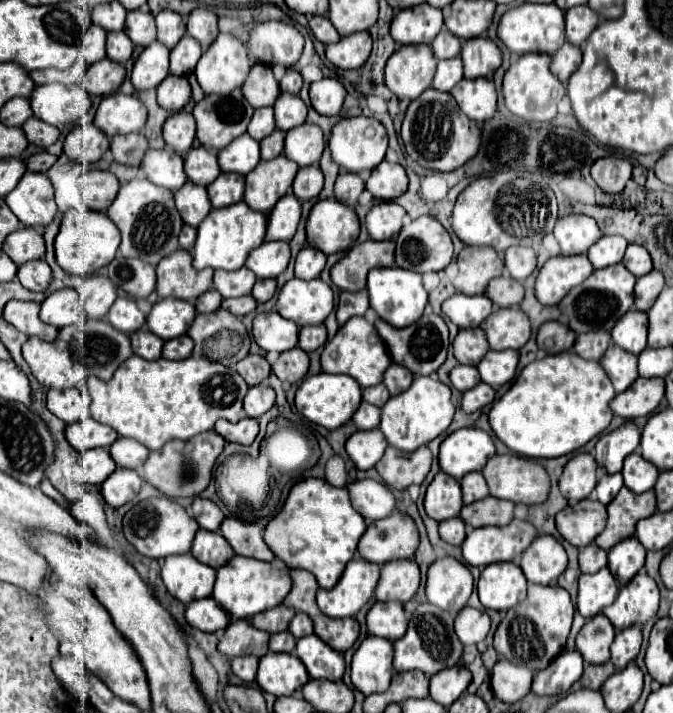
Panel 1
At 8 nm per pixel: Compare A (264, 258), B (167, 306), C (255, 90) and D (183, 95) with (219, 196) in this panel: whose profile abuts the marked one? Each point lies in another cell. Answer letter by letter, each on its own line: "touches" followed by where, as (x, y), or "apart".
A: apart
B: apart
C: apart
D: apart

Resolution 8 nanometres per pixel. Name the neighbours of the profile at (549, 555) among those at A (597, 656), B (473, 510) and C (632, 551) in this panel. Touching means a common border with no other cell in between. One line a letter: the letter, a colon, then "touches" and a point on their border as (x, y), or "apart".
A: apart
B: apart
C: apart

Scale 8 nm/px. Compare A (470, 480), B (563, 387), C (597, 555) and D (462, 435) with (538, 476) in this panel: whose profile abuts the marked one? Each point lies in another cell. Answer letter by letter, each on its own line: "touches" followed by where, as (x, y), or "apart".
A: touches (486, 482)
B: touches (523, 455)
C: apart
D: touches (487, 461)

